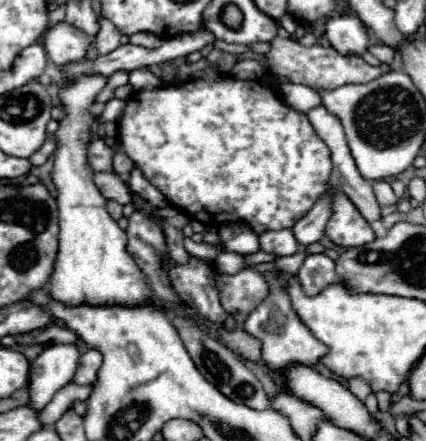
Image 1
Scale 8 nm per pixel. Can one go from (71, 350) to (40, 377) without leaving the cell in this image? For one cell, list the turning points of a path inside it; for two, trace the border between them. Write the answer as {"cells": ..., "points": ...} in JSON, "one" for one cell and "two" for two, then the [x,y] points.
{"cells":"one","points":[[50,362]]}

